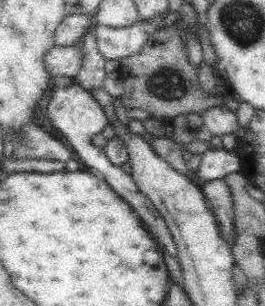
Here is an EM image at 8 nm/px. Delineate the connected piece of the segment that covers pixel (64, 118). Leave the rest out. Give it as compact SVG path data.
M77 83L65 88L54 86L53 84L51 95L49 95L47 115L49 115L53 127L56 127L65 135L67 145L72 147L74 157L81 163L82 167L100 175L115 190L117 195L128 201L148 228L149 233L154 236L159 246L163 247L169 256L177 258L179 255L177 244L175 244L172 234L169 232L164 217L151 203L151 200L144 193L141 193L138 185L134 182L132 174L123 171L118 165L113 165L107 158L105 150L101 149L101 147L96 147L91 142L91 137L95 133L101 133L107 127L107 123L109 124L105 112L103 112L101 105L95 100L91 91L85 90Z

